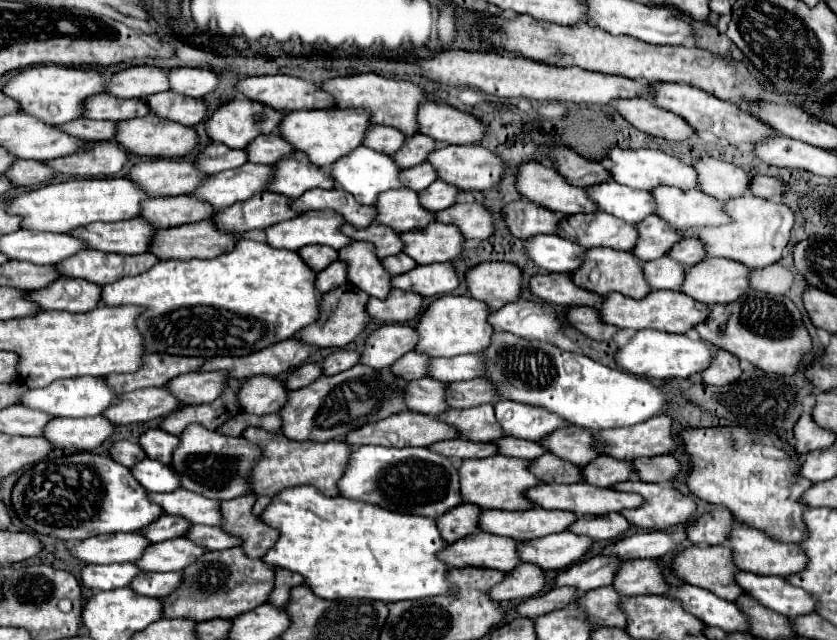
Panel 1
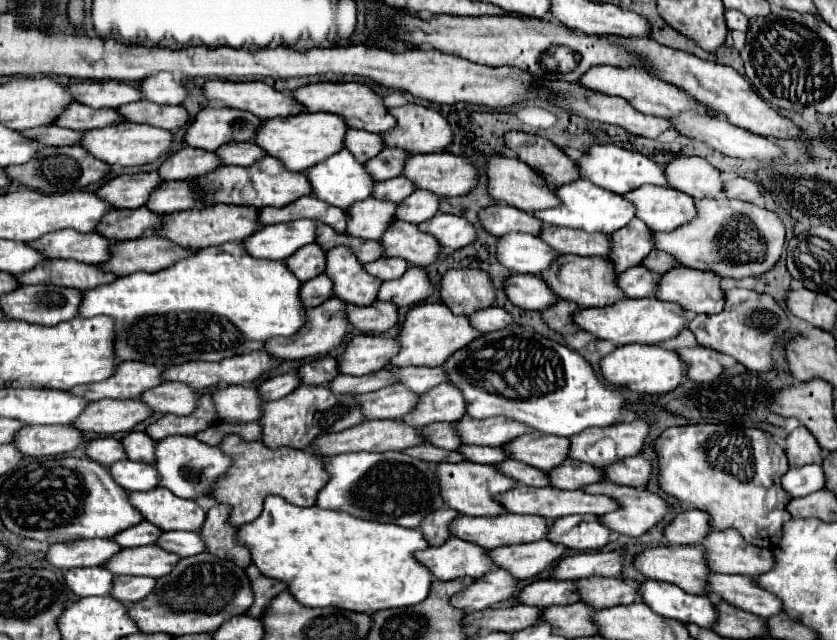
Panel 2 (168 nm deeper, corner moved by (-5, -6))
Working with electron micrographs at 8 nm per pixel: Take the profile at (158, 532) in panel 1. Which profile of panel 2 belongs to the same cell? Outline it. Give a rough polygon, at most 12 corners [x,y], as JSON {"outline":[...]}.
{"outline":[[148,521],[114,535],[126,547],[152,545],[162,531]]}

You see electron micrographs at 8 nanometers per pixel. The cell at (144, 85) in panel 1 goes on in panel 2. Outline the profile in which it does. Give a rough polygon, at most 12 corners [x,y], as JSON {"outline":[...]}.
{"outline":[[80,81],[74,101],[116,109],[142,97],[134,83]]}

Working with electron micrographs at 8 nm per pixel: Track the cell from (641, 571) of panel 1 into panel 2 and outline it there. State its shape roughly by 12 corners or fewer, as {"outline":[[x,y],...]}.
{"outline":[[578,579],[580,601],[606,609],[638,601],[636,583]]}

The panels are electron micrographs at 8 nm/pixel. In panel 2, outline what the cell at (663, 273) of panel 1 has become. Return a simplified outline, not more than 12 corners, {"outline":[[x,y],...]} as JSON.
{"outline":[[638,265],[620,273],[626,297],[654,297],[660,275]]}

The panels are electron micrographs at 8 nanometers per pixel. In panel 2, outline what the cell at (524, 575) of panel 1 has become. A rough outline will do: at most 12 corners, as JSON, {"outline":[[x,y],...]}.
{"outline":[[494,569],[454,597],[466,613],[516,597],[514,577]]}

